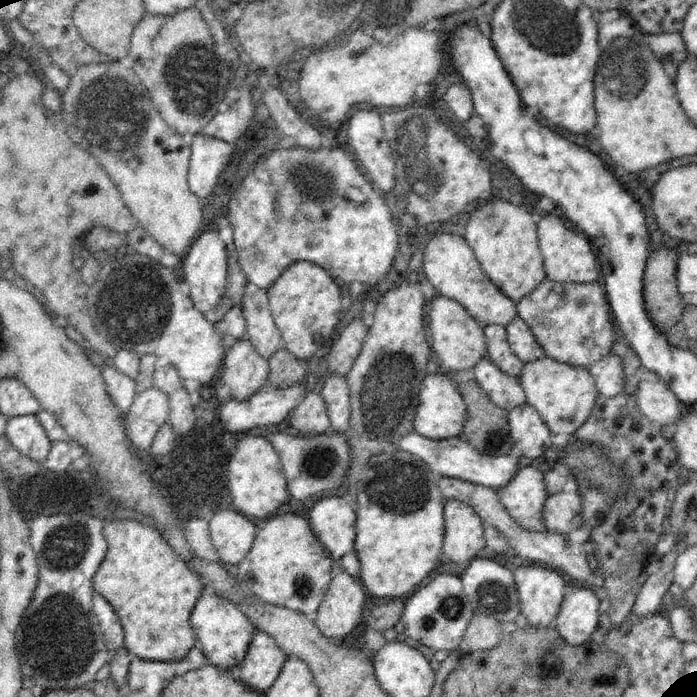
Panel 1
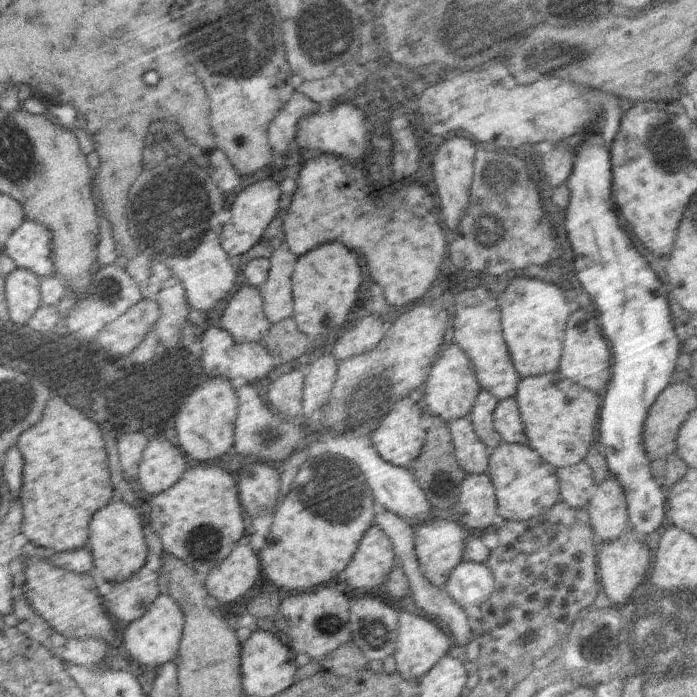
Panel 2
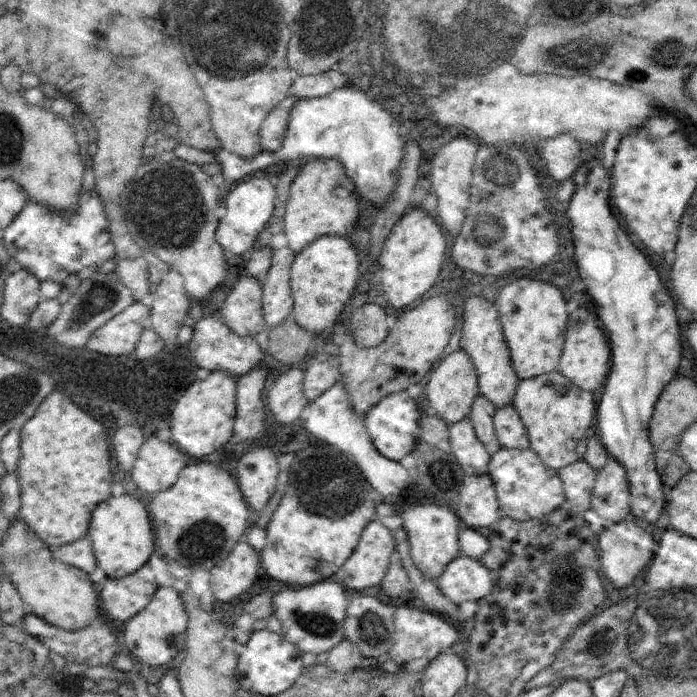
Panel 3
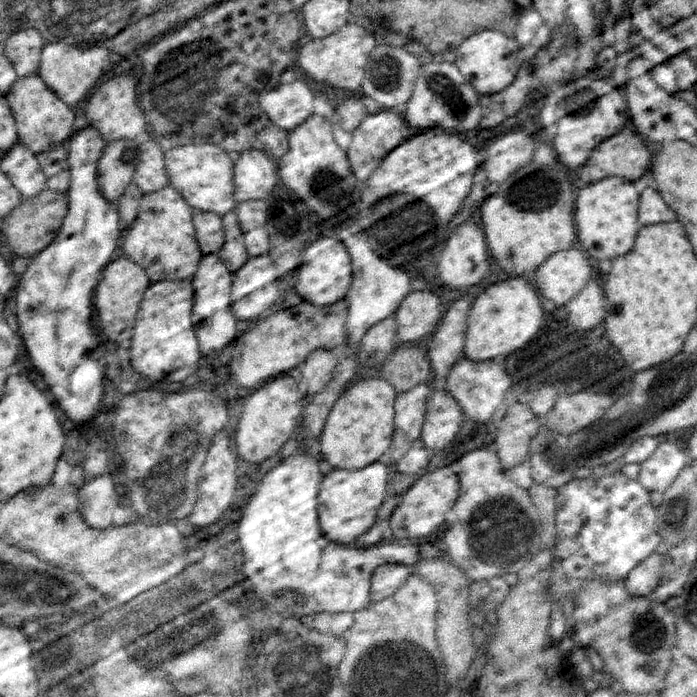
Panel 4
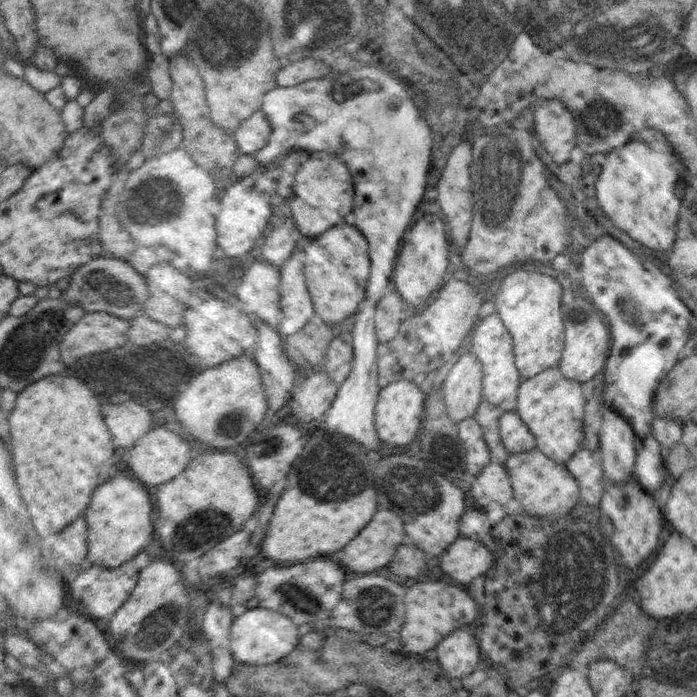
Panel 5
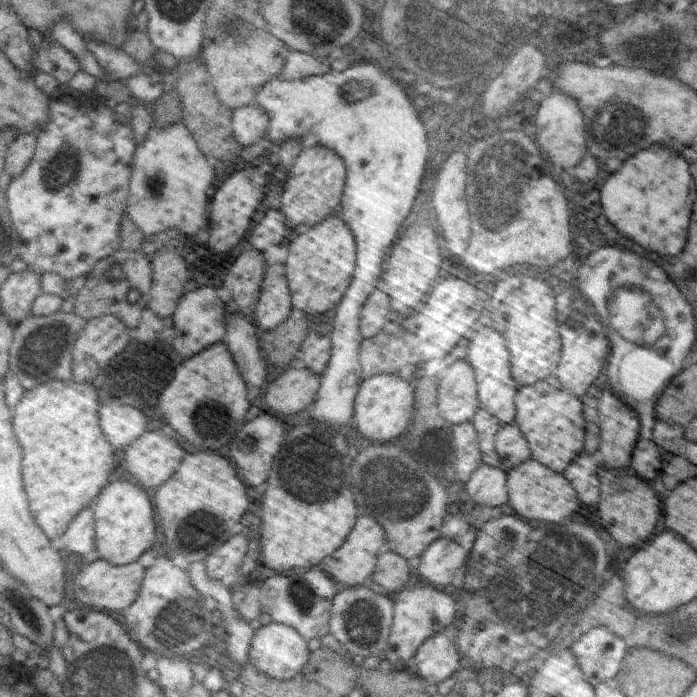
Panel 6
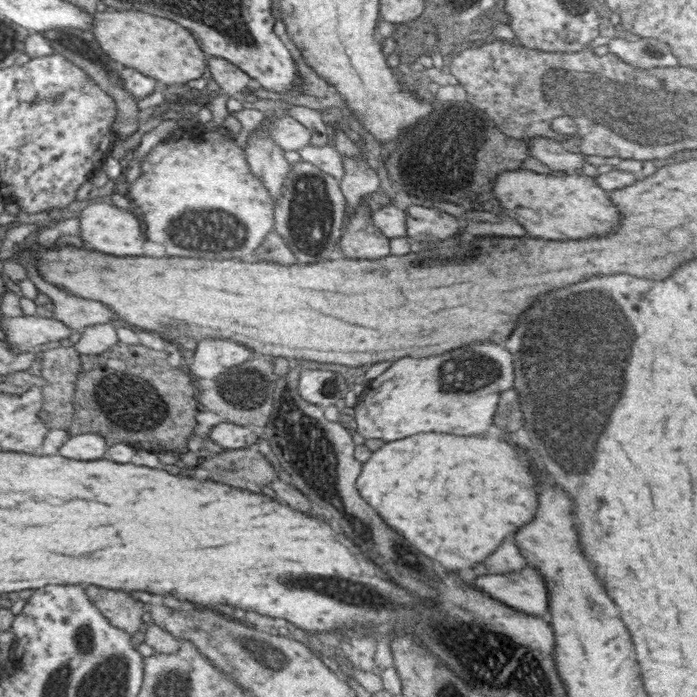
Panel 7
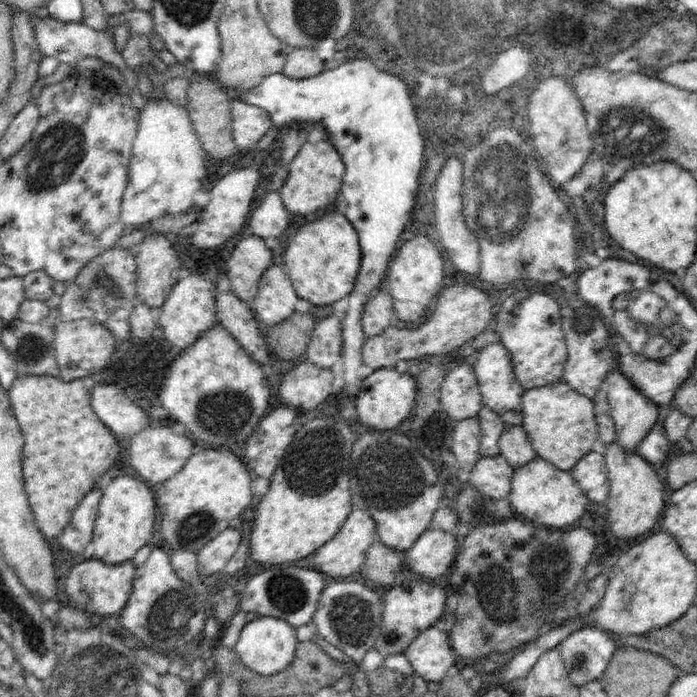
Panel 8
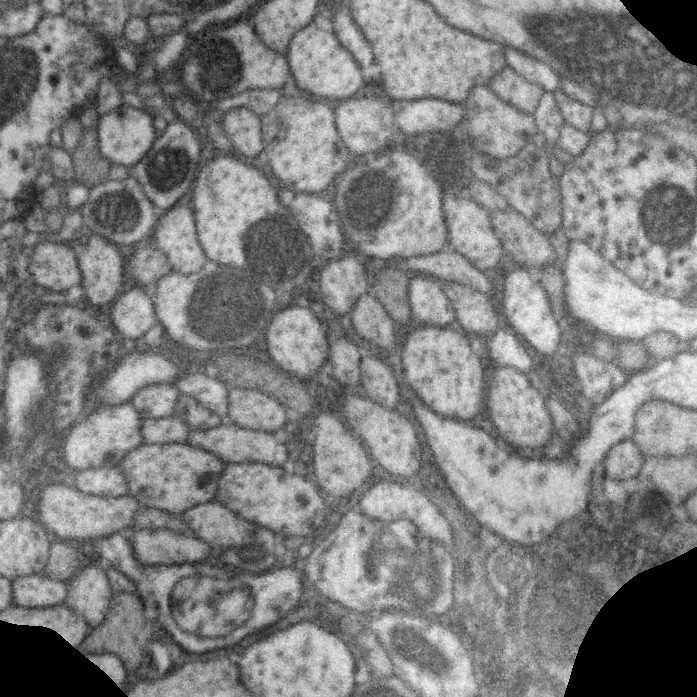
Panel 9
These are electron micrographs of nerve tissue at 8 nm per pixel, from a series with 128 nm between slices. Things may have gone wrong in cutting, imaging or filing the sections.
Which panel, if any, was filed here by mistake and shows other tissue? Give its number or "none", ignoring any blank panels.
7

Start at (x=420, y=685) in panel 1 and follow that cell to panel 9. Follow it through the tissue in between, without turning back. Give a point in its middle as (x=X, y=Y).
(x=125, y=135)

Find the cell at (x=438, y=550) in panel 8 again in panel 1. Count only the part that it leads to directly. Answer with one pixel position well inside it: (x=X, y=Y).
(x=563, y=511)

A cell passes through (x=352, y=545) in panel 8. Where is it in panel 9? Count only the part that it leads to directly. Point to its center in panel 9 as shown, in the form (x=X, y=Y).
(x=173, y=234)

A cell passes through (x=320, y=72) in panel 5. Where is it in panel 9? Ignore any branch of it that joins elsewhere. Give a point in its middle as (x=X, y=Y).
(x=623, y=461)

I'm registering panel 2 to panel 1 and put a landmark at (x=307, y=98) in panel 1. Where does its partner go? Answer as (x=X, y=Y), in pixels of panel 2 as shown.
(x=418, y=104)

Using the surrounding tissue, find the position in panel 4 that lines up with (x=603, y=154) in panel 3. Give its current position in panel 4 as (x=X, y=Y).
(x=59, y=486)

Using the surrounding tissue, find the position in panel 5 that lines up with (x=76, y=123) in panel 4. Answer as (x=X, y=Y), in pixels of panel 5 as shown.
(x=665, y=510)

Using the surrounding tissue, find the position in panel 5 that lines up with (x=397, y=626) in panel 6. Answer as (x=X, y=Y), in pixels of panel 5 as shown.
(x=413, y=611)

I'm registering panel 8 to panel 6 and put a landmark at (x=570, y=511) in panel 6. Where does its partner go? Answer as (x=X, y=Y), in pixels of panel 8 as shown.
(x=570, y=510)

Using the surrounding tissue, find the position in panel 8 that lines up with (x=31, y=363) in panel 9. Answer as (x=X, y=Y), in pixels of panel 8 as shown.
(x=517, y=611)

